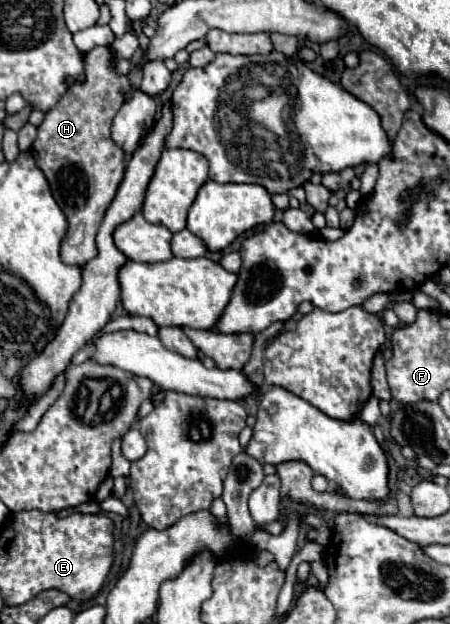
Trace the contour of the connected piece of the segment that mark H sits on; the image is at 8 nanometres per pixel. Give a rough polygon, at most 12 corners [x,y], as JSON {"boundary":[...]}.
{"boundary":[[110,47],[46,113],[36,165],[68,219],[84,267],[126,171],[110,125],[130,81]]}

